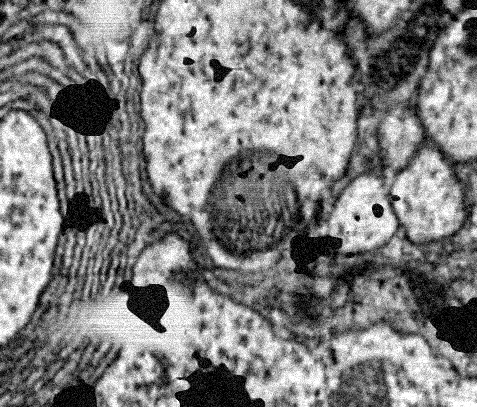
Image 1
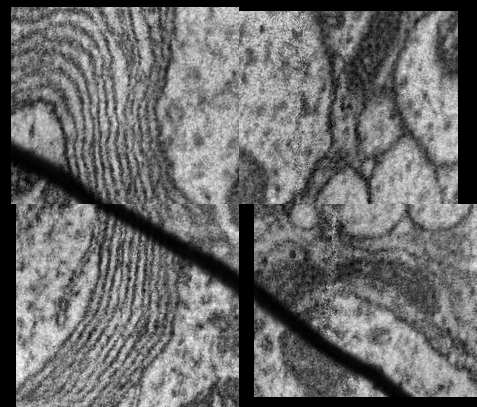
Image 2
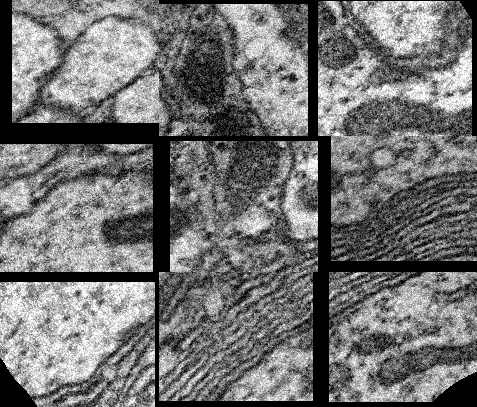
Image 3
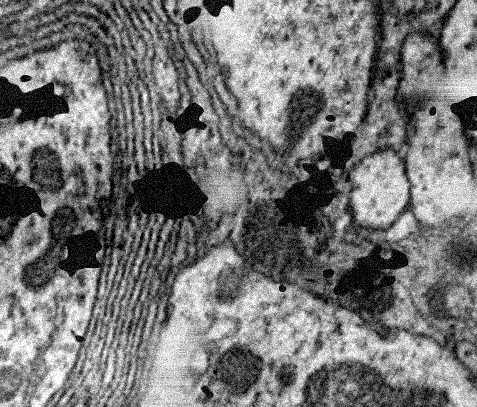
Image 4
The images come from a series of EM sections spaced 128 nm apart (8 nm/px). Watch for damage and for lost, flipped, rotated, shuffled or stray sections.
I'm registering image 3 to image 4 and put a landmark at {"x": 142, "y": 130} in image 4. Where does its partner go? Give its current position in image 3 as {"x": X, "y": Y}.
{"x": 221, "y": 339}

